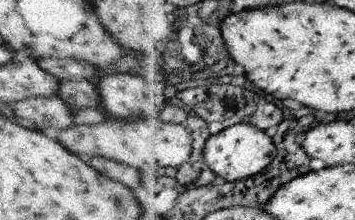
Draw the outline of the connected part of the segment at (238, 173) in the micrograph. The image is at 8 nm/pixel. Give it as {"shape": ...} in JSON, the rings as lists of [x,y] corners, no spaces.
{"shape":[[[236,124],[225,128],[219,134],[210,136],[204,148],[204,160],[220,181],[250,179],[268,169],[276,157],[278,146],[274,138],[256,124]]]}

